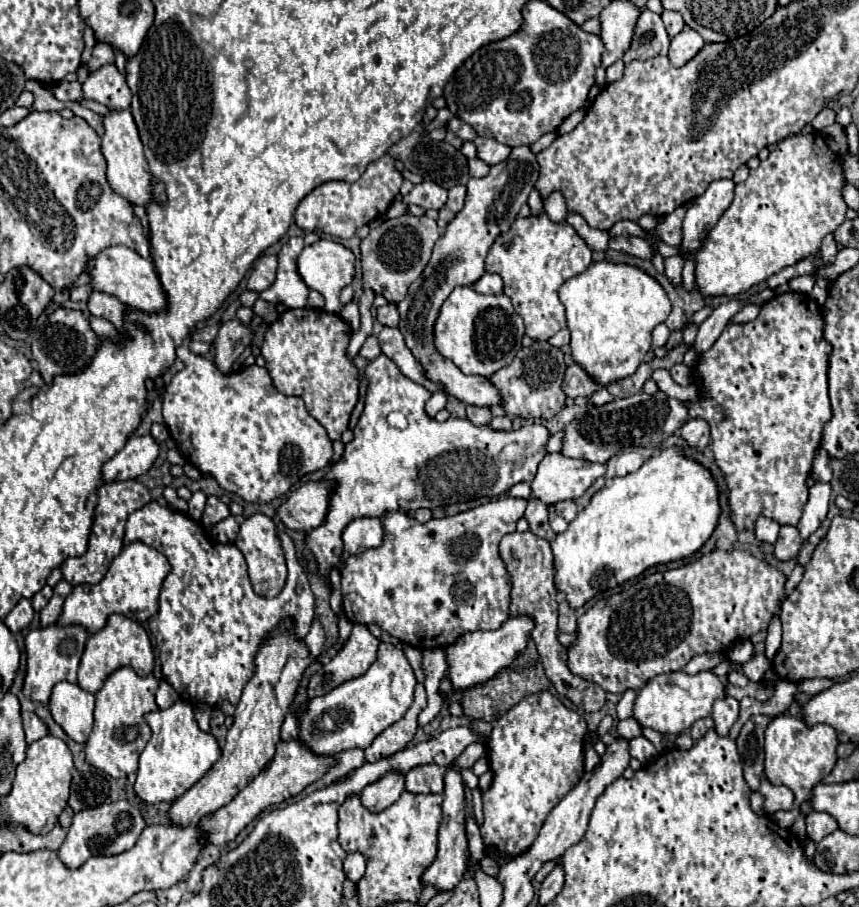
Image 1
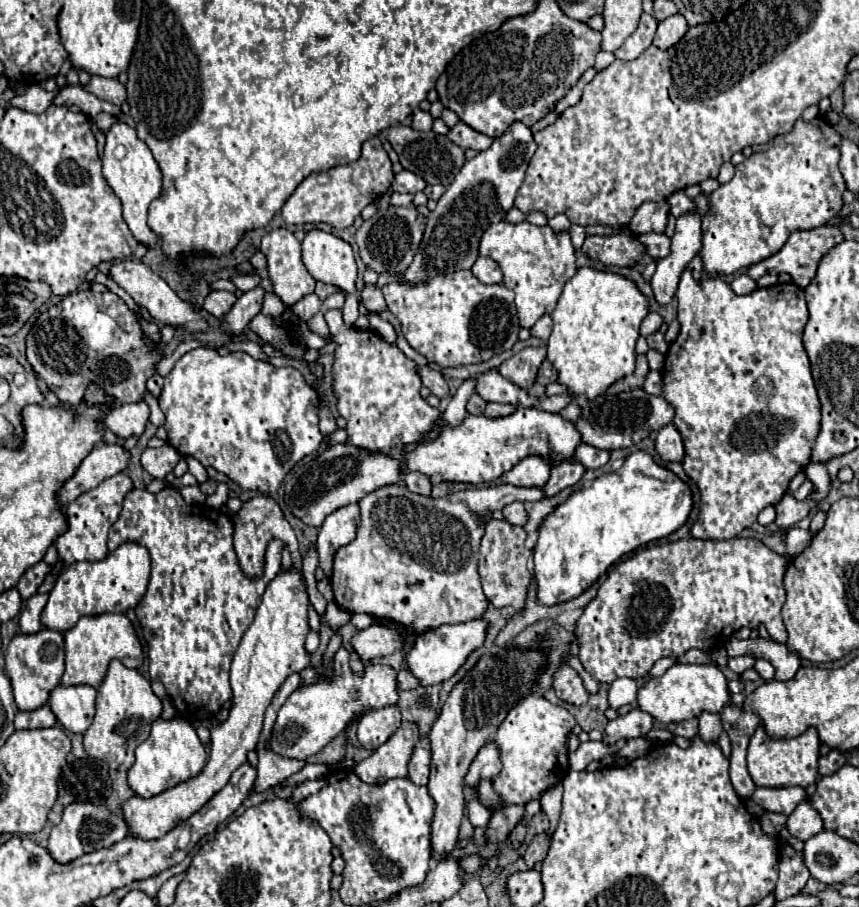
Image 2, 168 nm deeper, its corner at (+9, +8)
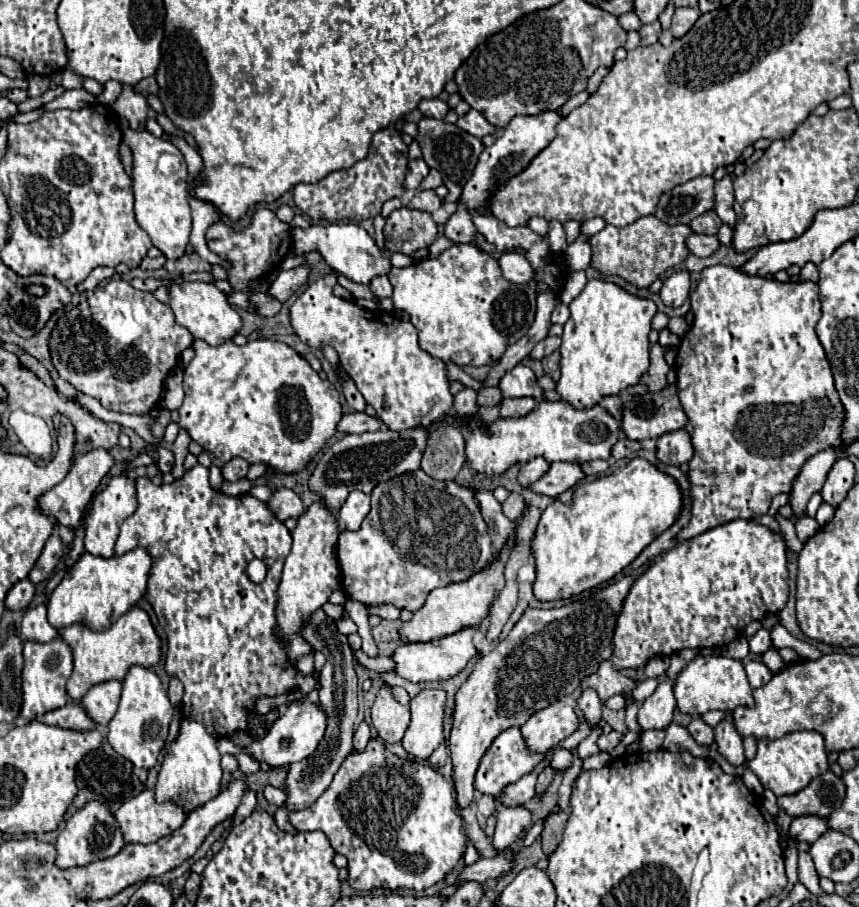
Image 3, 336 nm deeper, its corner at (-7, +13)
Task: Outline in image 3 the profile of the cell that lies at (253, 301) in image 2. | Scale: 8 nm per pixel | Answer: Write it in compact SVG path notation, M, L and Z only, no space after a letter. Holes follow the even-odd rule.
M300 265L296 269L290 269L290 271L280 271L278 277L270 283L268 287L268 295L278 299L280 303L284 303L298 287L302 287L308 279L308 273L310 273L310 267L308 265Z

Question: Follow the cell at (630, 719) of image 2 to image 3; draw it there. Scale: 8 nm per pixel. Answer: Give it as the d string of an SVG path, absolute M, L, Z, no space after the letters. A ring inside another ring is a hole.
M666 679L656 687L656 691L640 705L638 725L646 729L666 729L672 721L676 709L676 699L672 693L672 681Z

